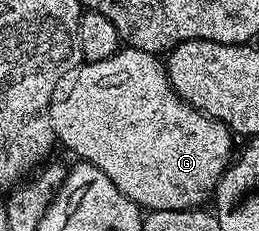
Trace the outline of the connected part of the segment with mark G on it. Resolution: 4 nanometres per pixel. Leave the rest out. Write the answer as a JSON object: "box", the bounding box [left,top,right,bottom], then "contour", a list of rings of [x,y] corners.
{"box":[50,46,234,212],"contour":[[[124,46],[121,47],[120,51],[102,62],[87,62],[77,68],[70,80],[72,89],[70,89],[64,97],[61,95],[59,98],[53,99],[50,111],[52,113],[54,134],[56,135],[57,141],[59,141],[61,145],[65,144],[65,146],[76,155],[76,158],[101,168],[106,174],[106,178],[110,178],[110,182],[114,182],[114,186],[118,186],[118,190],[122,190],[122,194],[126,194],[126,198],[130,198],[140,209],[147,210],[148,212],[186,210],[187,208],[196,210],[203,205],[200,203],[202,203],[207,196],[209,199],[209,197],[215,193],[216,183],[220,181],[220,175],[228,169],[229,164],[233,163],[234,148],[232,152],[232,140],[234,141],[234,133],[232,129],[227,128],[221,120],[216,120],[213,116],[199,112],[197,108],[186,103],[186,101],[173,90],[172,83],[168,81],[167,67],[165,67],[161,61],[159,64],[156,60],[159,59],[157,59],[153,53]]]}

